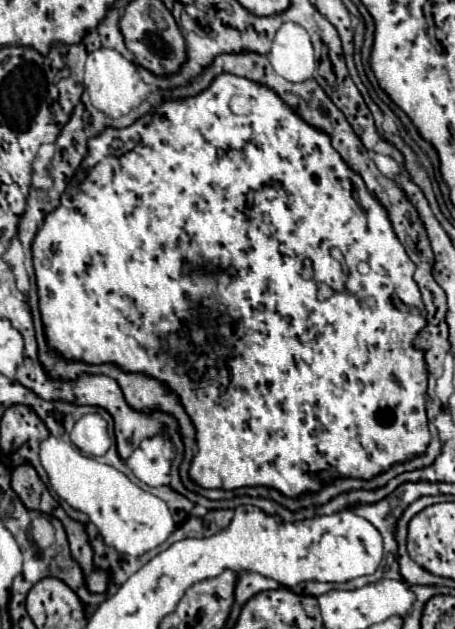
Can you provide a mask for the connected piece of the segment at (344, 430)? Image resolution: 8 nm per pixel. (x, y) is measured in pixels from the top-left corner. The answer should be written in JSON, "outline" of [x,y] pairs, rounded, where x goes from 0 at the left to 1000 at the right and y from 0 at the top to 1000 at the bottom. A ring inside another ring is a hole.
{"outline":[[[486,118],[468,127],[468,134],[446,143],[437,153],[424,153],[424,156],[411,156],[411,159],[371,159],[371,162],[358,162],[345,175],[319,181],[314,188],[305,188],[297,197],[288,197],[284,203],[266,203],[266,207],[253,207],[253,203],[235,203],[226,213],[209,216],[204,223],[196,223],[196,245],[187,248],[182,261],[174,264],[174,273],[165,273],[160,286],[152,289],[147,302],[138,305],[134,312],[134,324],[130,331],[121,331],[95,353],[95,359],[86,362],[81,375],[77,375],[77,385],[73,385],[73,420],[77,420],[77,436],[81,436],[81,458],[86,458],[86,490],[90,490],[90,509],[99,515],[99,531],[103,531],[103,544],[116,556],[134,560],[143,569],[174,569],[174,572],[187,572],[196,579],[226,579],[226,576],[244,576],[244,579],[257,579],[266,582],[275,591],[314,591],[323,598],[336,598],[354,607],[363,607],[398,636],[407,655],[420,661],[424,676],[431,684],[431,706],[435,711],[433,722],[420,734],[420,744],[415,744],[415,757],[420,763],[429,763],[437,773],[446,776],[490,776],[490,779],[512,779],[521,773],[591,773],[591,776],[609,776],[613,782],[622,782],[626,789],[657,789],[675,779],[701,779],[714,763],[732,763],[741,757],[749,760],[798,760],[798,763],[811,763],[820,757],[829,757],[833,750],[842,750],[846,744],[855,744],[859,738],[868,734],[890,734],[899,731],[903,725],[912,722],[930,722],[943,700],[947,700],[947,690],[943,690],[943,680],[938,680],[938,661],[934,661],[934,639],[938,639],[938,630],[934,630],[934,620],[938,620],[938,588],[934,588],[934,576],[930,576],[930,560],[925,556],[912,556],[908,553],[908,537],[912,531],[934,518],[934,490],[930,490],[930,477],[925,477],[925,464],[908,445],[908,432],[912,432],[912,420],[899,413],[899,407],[890,404],[890,394],[877,388],[864,362],[859,362],[859,353],[851,350],[851,337],[846,331],[824,318],[824,312],[815,312],[815,305],[807,305],[798,286],[789,283],[789,277],[780,277],[771,267],[763,267],[763,261],[754,258],[754,251],[727,235],[727,223],[714,210],[701,210],[692,203],[684,203],[679,197],[670,197],[666,191],[657,191],[657,184],[648,184],[648,178],[640,172],[631,172],[631,165],[622,165],[622,159],[613,159],[613,153],[604,153],[604,146],[596,146],[591,140],[582,137],[569,137],[552,127],[538,127],[538,124],[525,124],[516,118]],[[516,153],[530,153],[530,156],[543,156],[547,162],[547,175],[543,181],[516,181],[508,178],[508,159]],[[793,420],[807,420],[807,426],[798,429]],[[697,452],[719,452],[723,458],[732,458],[732,471],[719,474],[719,477],[701,477],[697,474]],[[802,471],[815,471],[824,477],[824,486],[815,490],[798,490],[789,480],[793,474]],[[433,483],[446,483],[448,488],[462,488],[459,491],[429,491]],[[451,496],[451,501],[466,501],[466,504],[490,496],[499,496],[512,507],[512,529],[503,537],[488,536],[477,531],[470,515],[470,507],[464,504],[440,504],[437,501]],[[363,528],[376,528],[376,531],[391,529],[398,534],[409,533],[418,539],[420,550],[429,560],[433,571],[422,572],[422,583],[413,588],[413,593],[402,591],[400,595],[389,593],[389,582],[418,574],[413,566],[393,560],[387,563],[391,569],[391,580],[376,563],[367,558],[354,556],[354,541],[349,534],[363,531]],[[477,537],[477,547],[495,550],[510,566],[492,572],[492,579],[479,576],[477,563],[468,556],[468,547]]]}

